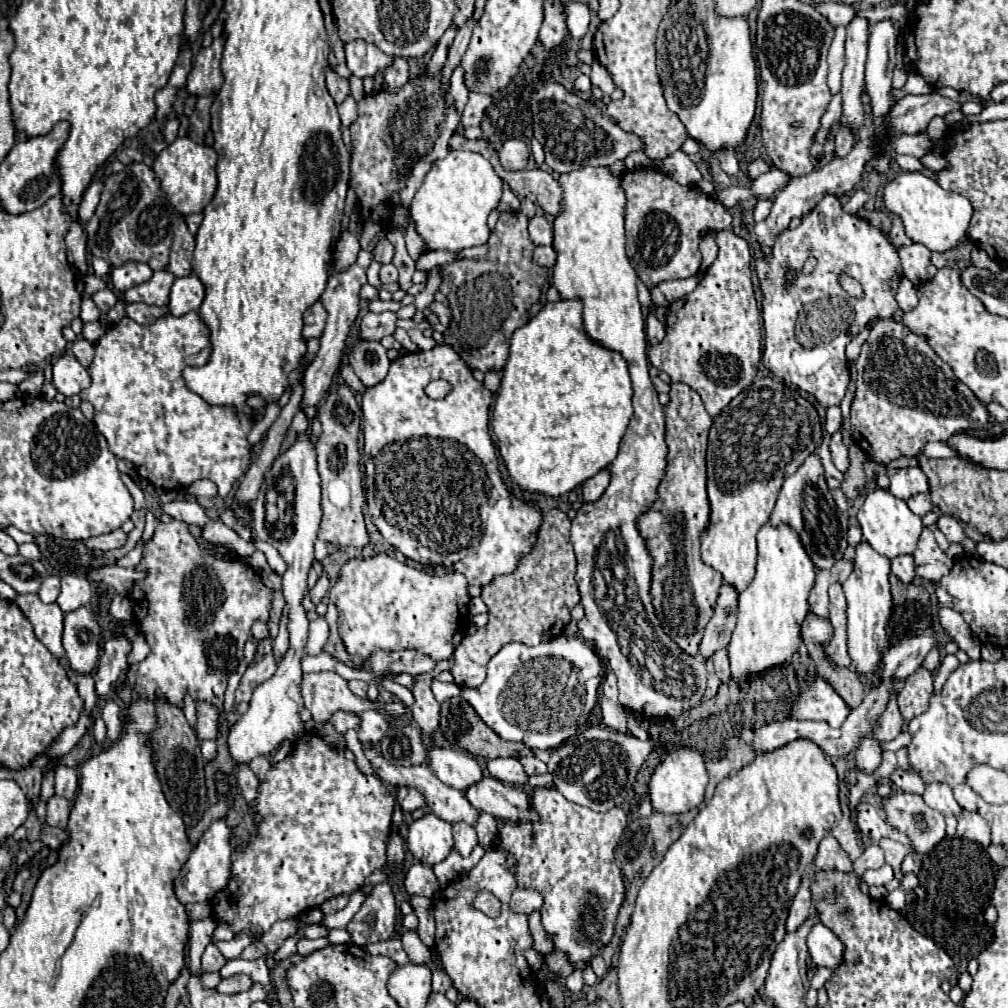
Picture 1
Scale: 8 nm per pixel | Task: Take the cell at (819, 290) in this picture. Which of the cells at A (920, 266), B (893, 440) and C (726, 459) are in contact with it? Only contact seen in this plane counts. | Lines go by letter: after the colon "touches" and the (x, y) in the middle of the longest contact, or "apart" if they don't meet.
A: touches (900, 262)
B: touches (880, 319)
C: touches (783, 382)

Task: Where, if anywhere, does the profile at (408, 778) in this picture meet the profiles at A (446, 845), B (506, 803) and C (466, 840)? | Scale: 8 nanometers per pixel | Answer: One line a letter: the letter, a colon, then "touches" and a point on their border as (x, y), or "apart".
A: touches (440, 817)
B: touches (470, 803)
C: touches (465, 823)

